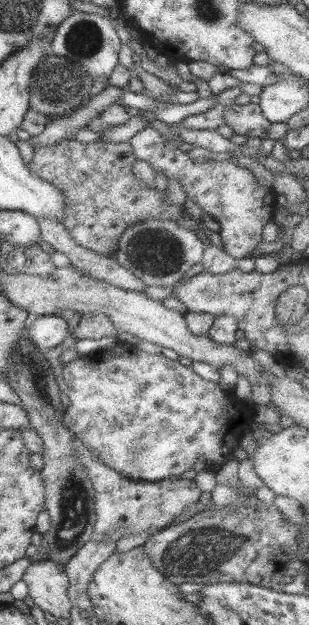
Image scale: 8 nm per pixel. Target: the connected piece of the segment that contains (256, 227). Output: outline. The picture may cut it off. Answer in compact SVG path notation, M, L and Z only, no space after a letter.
M149 125L137 131L134 145L136 159L146 161L164 175L166 181L176 181L182 187L187 199L202 209L203 213L216 220L219 225L219 237L222 250L231 258L240 259L251 256L260 239L264 226L271 221L274 212L276 193L268 187L258 185L254 175L233 160L206 160L205 162L190 159L187 152L172 146L166 146L158 131Z

